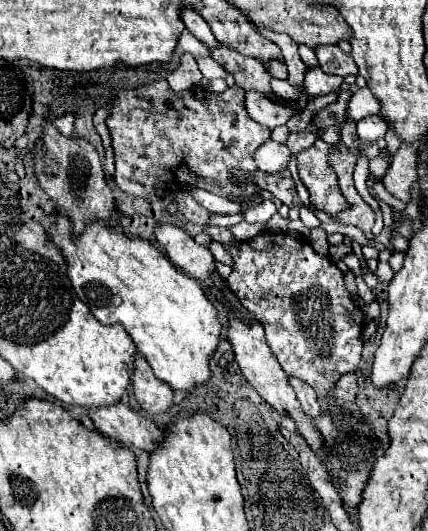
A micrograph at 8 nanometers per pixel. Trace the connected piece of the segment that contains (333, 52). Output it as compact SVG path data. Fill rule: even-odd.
M320 46L320 48L316 48L316 56L320 62L320 68L326 74L336 74L342 78L348 74L358 76L356 62L336 46Z

